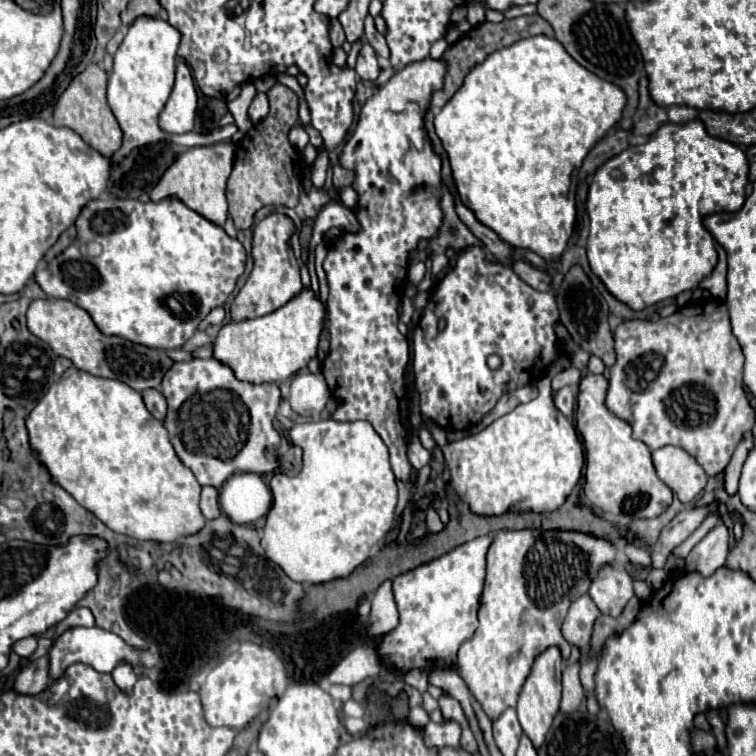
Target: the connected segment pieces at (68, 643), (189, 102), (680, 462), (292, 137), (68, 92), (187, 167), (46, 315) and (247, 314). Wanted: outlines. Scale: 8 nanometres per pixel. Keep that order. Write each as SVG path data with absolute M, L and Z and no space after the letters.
M73 627L73 629L67 629L49 651L49 679L57 681L65 673L65 669L73 663L91 665L95 671L101 671L101 673L111 673L119 663L141 665L149 669L159 663L159 653L153 653L151 649L131 647L119 635L103 631L99 627Z
M179 61L175 87L159 115L159 127L165 133L189 133L193 131L193 121L197 113L198 96L195 91L195 81L189 67Z
M665 445L661 449L653 449L651 453L659 479L679 497L681 503L691 503L695 495L705 489L707 475L687 451Z
M295 125L291 131L289 131L289 141L293 143L293 147L297 147L299 151L305 149L305 145L309 143L309 135L305 133L305 129L301 125Z
M91 63L65 89L65 93L57 101L53 119L55 119L55 125L57 127L63 127L65 125L65 127L73 129L75 133L79 133L81 139L85 143L89 143L95 151L99 151L103 157L113 157L113 153L121 147L121 127L119 127L115 115L111 113L111 109L107 105L105 89L107 89L107 73L99 65Z
M215 143L211 147L197 147L197 149L181 153L177 157L177 163L173 163L173 167L169 167L169 171L165 171L161 181L151 191L151 201L161 201L165 197L177 197L189 209L193 209L207 221L223 227L223 223L227 219L225 183L227 183L231 167L233 167L233 151L235 151L235 147L231 143Z
M35 299L27 311L27 329L35 337L45 341L55 355L61 355L73 361L77 369L89 371L91 375L97 375L97 377L119 379L137 391L143 391L149 387L159 389L165 371L173 365L167 351L149 349L121 337L103 335L101 331L97 331L89 313L77 307L69 299Z
M271 213L253 227L253 241L251 241L253 269L245 285L239 289L237 297L231 303L233 321L255 319L273 313L303 291L299 262L289 246L289 238L295 232L292 220L281 213Z

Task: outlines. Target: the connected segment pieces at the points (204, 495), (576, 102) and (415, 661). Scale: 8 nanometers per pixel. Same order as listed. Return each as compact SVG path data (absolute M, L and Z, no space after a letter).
M203 487L203 491L201 491L201 511L207 519L215 519L221 513L215 487Z
M535 35L535 37L527 37L521 39L509 47L503 47L491 55L485 57L485 61L477 63L465 77L463 85L457 89L457 93L445 103L445 107L435 115L435 133L441 139L449 161L451 161L451 169L453 169L453 177L457 183L457 191L461 201L475 213L475 217L491 227L505 243L509 243L511 247L517 249L529 249L537 255L541 255L545 261L555 261L561 257L563 249L567 247L567 241L573 233L573 225L575 225L575 185L577 185L577 171L585 159L585 155L591 151L591 147L621 119L621 111L625 107L625 93L609 83L599 79L597 75L593 75L591 71L587 71L585 67L581 67L565 49L557 39L551 39L547 35Z
M491 537L467 541L449 553L423 563L393 579L393 595L399 609L399 625L383 635L377 653L383 665L399 673L411 669L431 671L457 663L457 649L477 629L477 609L485 579L485 555Z

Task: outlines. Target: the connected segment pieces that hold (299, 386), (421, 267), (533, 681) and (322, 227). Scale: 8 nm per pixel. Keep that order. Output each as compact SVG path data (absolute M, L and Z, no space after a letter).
M301 369L291 379L289 403L293 411L303 417L317 419L330 398L331 391L321 373L303 372Z
M417 262L412 264L407 273L407 280L409 283L418 285L425 277L427 268L424 262Z
M549 647L545 653L541 653L535 659L531 677L528 677L519 694L516 711L521 727L525 731L525 735L531 739L533 747L539 749L545 741L545 735L553 723L553 717L559 711L559 701L561 701L561 653L557 647Z
M329 201L329 203L317 213L315 225L313 225L313 239L310 239L308 247L310 254L308 257L308 270L311 277L311 287L317 298L320 298L320 292L319 280L315 271L315 245L323 241L325 231L329 231L331 227L341 229L343 233L357 231L357 219L355 219L355 215L353 215L351 209L335 203L335 201Z

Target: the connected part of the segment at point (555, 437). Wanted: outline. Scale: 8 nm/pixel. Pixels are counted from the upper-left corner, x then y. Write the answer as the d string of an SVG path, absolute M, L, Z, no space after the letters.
M563 352L558 359L546 368L544 374L537 380L538 397L529 403L517 405L511 413L495 419L491 425L487 425L483 431L463 437L461 441L447 441L446 431L423 419L423 425L431 431L433 439L445 453L447 467L451 471L451 485L457 491L457 495L471 507L477 515L501 515L505 511L555 511L565 503L565 499L571 495L575 483L581 477L583 469L583 447L579 443L577 431L573 423L555 407L553 403L551 374L563 371L571 366L570 356Z

